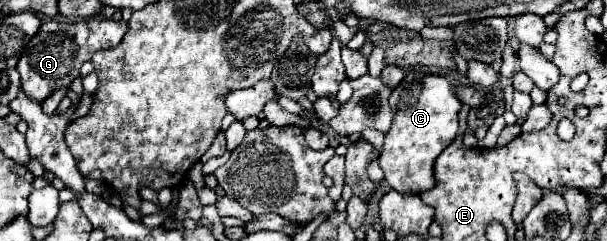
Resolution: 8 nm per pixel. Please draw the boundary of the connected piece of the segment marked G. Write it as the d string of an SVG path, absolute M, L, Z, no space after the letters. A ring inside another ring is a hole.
M44 18L38 34L28 42L26 52L20 56L16 70L20 72L22 90L32 98L42 102L56 88L70 84L80 76L80 66L94 56L94 52L104 48L114 48L126 34L128 26L124 20L104 20L104 18L88 18L78 22Z

